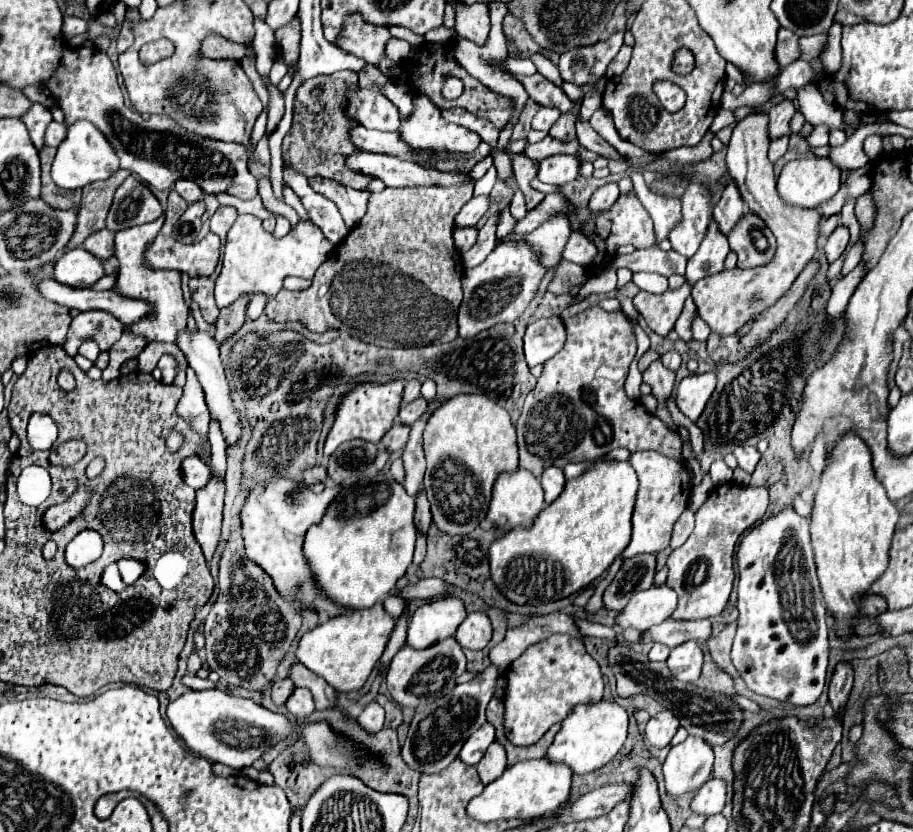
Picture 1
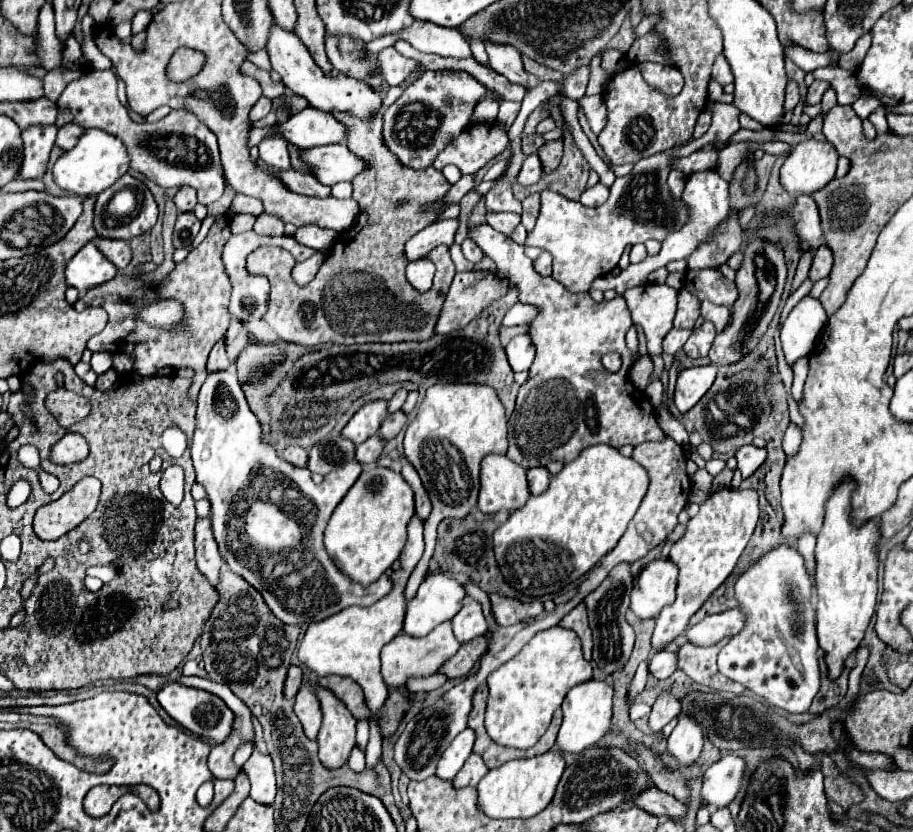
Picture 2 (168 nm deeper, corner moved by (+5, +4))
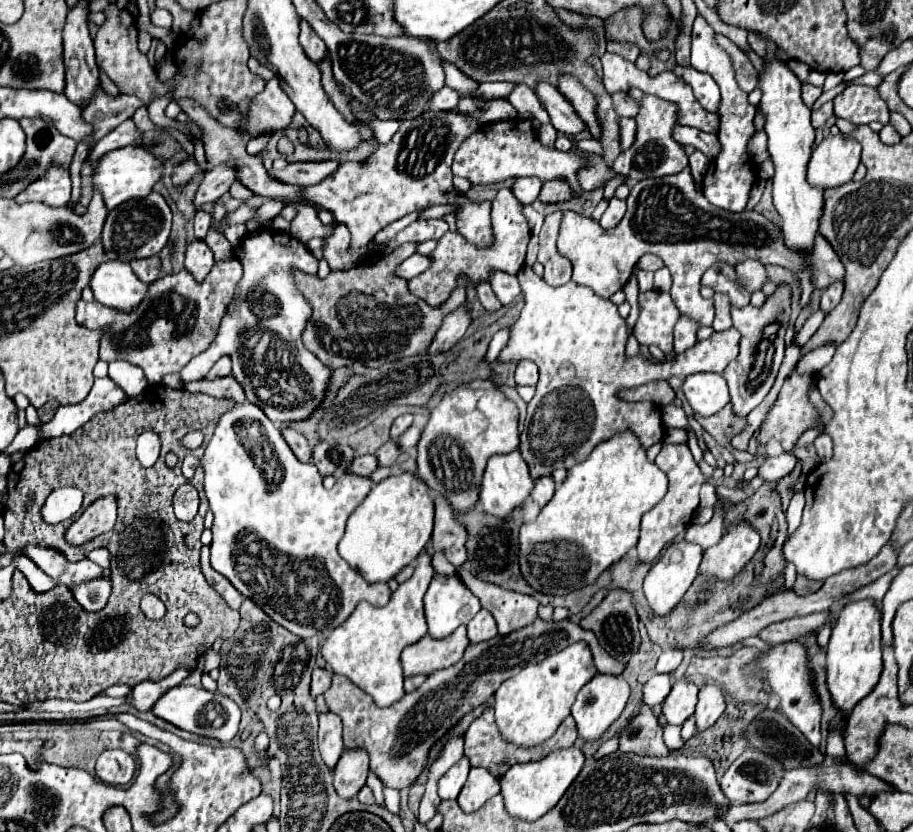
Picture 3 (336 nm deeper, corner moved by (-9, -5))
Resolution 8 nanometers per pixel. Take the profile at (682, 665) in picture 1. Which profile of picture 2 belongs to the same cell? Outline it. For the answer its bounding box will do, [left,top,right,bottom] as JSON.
[649,650,679,680]

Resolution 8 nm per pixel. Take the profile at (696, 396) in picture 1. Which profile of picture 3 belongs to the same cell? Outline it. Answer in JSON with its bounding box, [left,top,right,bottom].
[683,373,727,417]

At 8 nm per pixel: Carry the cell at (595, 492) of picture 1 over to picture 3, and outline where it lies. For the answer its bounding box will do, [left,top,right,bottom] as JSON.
[519,431,667,595]

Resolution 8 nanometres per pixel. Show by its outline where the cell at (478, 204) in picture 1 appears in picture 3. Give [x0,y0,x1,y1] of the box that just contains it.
[393,255,427,279]

